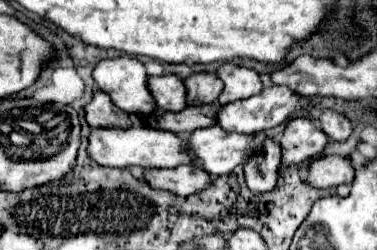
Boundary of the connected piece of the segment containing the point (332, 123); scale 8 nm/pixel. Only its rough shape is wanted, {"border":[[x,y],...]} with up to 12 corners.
{"border":[[325,110],[321,130],[331,140],[345,142],[353,134],[343,114]]}

